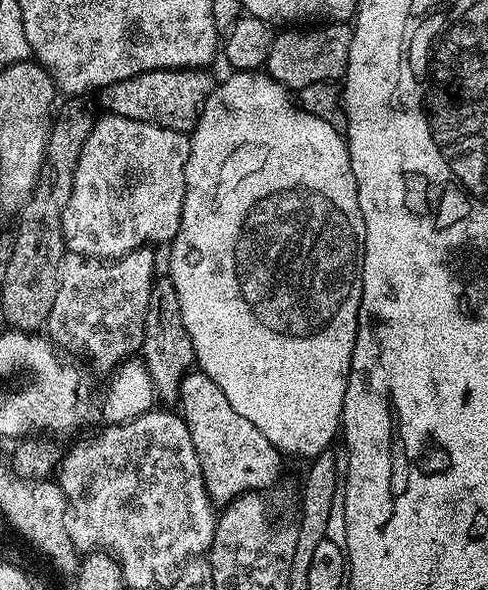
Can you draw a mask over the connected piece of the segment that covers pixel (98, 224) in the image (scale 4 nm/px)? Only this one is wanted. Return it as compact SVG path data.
M103 114L84 141L72 197L64 209L67 252L107 260L154 243L169 244L180 229L189 156L190 140L181 131Z

